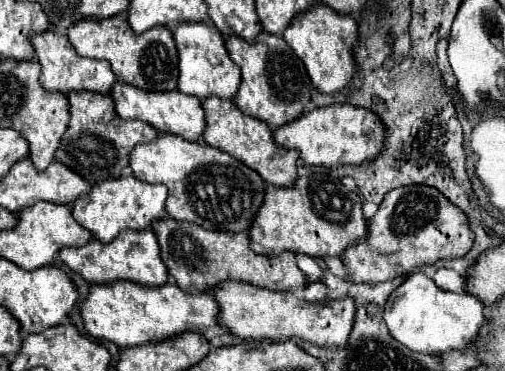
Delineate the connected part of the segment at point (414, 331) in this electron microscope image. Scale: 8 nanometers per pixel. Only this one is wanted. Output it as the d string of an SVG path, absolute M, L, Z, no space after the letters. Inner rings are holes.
M412 273L394 293L388 297L384 307L384 321L390 335L416 353L442 355L452 349L470 349L476 333L486 323L486 307L472 295L448 293L436 287L436 283L424 273ZM396 291L404 295L396 297Z

